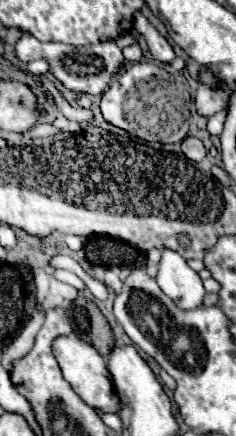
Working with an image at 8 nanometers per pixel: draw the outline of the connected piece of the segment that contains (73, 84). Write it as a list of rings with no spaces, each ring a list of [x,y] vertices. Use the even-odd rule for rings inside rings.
[[[22,32],[22,38],[16,44],[16,54],[18,54],[18,60],[22,64],[26,64],[30,60],[38,60],[38,58],[46,60],[50,64],[50,74],[56,80],[60,80],[66,90],[72,90],[72,92],[78,92],[78,94],[92,94],[92,96],[102,94],[108,88],[112,76],[118,72],[118,68],[124,62],[122,50],[112,40],[74,48],[70,44],[54,44],[54,42],[44,44],[44,42],[38,42],[28,32]]]

